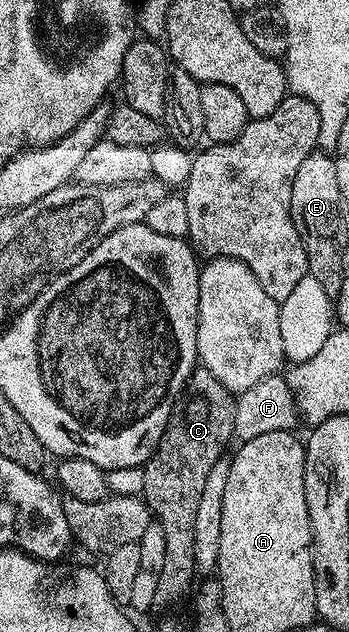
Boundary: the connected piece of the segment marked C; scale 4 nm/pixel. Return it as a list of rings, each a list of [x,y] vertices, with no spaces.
[[[196,368],[187,380],[185,396],[172,413],[159,446],[142,466],[145,487],[141,496],[161,531],[165,531],[165,563],[161,567],[161,579],[157,579],[160,602],[181,600],[191,580],[196,580],[193,523],[197,523],[197,507],[201,503],[201,491],[205,491],[205,479],[209,479],[209,471],[224,456],[223,448],[235,437],[235,405],[236,398],[217,375]]]

